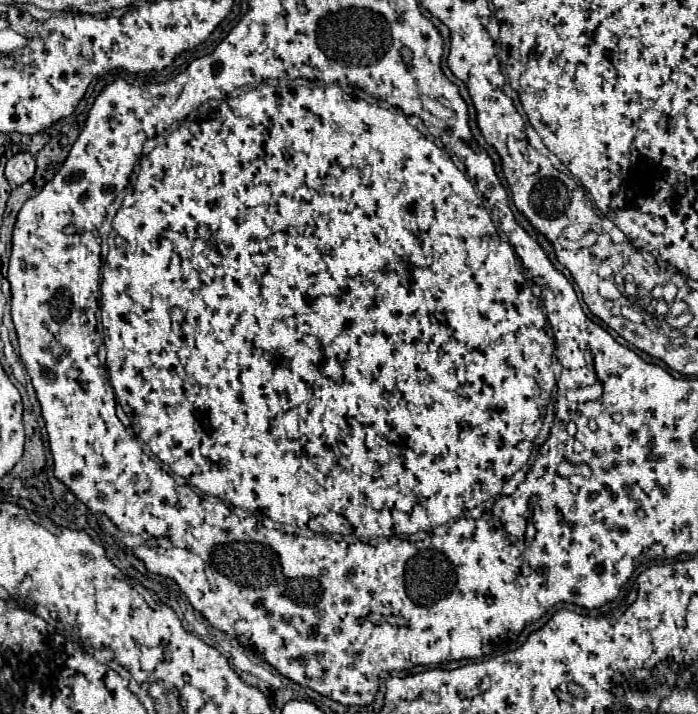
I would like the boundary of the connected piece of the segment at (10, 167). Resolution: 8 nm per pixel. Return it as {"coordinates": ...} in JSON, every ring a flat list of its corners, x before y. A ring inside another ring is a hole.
{"coordinates":[[19,152,7,160,5,178,17,186,29,182,35,174,35,158,27,152]]}

